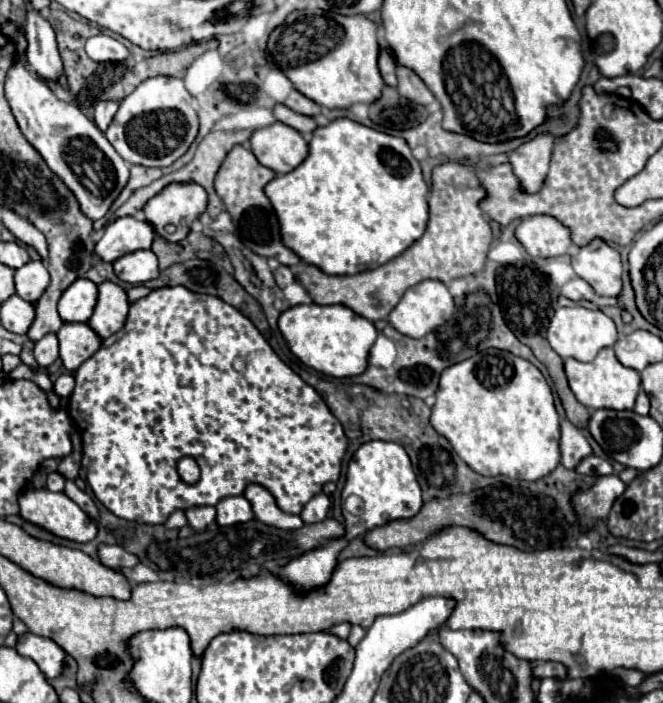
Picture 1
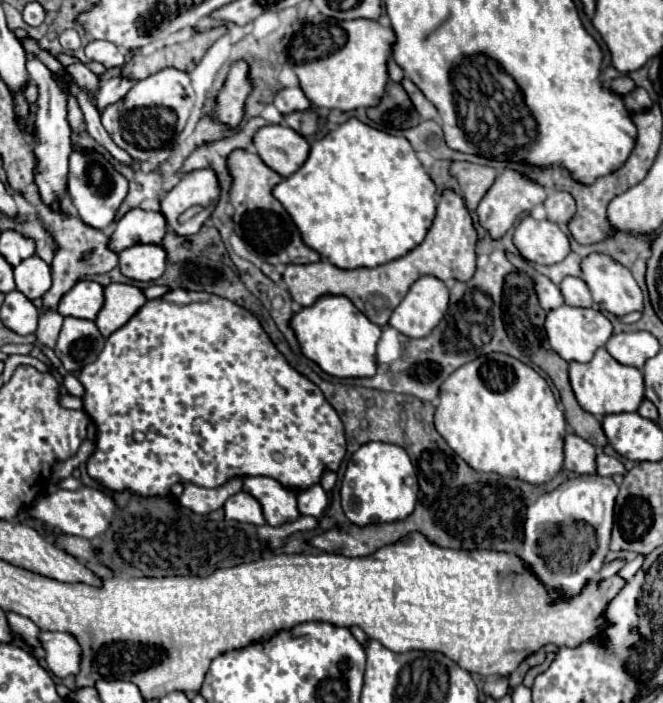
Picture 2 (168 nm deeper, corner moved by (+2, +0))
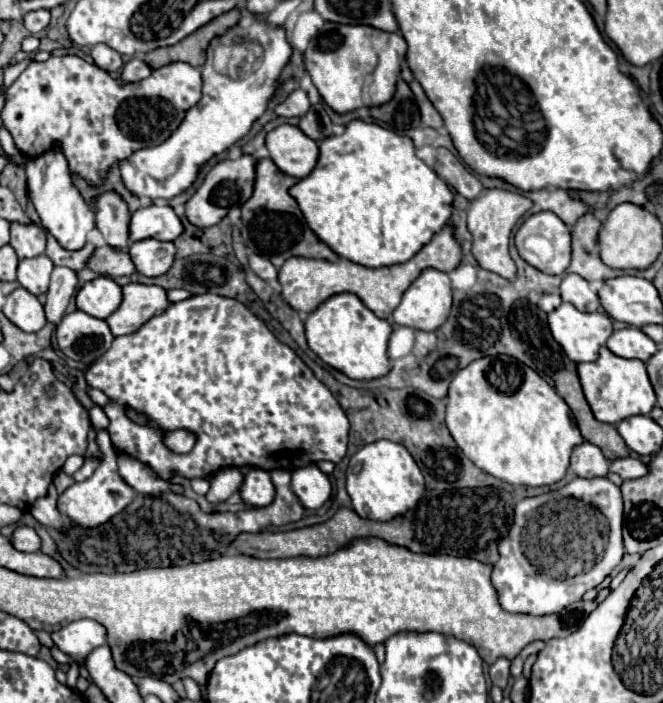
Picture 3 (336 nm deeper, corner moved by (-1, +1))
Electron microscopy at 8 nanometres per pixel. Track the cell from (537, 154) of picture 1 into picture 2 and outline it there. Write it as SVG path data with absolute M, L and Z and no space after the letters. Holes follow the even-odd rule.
M505 169L497 179L495 183L491 185L491 189L485 193L485 197L481 199L479 207L477 207L477 219L479 219L479 225L491 235L491 239L499 241L515 223L515 219L525 213L525 211L531 211L533 207L537 205L543 205L543 201L547 199L547 191L537 185L537 183L531 183L527 181L521 173L515 173L513 169Z

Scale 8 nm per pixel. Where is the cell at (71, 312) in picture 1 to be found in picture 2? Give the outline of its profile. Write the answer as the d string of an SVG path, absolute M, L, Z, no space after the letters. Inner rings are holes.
M79 281L71 291L67 291L61 301L59 301L59 313L61 315L71 315L71 317L81 317L81 319L95 319L99 309L103 307L103 285L95 281Z

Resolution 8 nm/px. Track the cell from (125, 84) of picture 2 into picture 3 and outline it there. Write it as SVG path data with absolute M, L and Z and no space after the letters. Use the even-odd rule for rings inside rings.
M132 58L124 68L122 68L122 74L118 78L118 82L124 86L124 84L132 84L132 82L140 82L144 80L146 76L150 76L152 68L146 66L142 60L138 58Z

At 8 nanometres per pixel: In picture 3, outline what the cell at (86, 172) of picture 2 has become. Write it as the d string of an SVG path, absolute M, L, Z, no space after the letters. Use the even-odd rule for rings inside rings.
M114 190L102 192L96 198L96 228L102 232L106 244L114 248L128 246L130 212L122 196Z

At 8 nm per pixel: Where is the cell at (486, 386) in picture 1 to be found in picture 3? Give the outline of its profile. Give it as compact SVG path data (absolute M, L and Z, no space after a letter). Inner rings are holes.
M506 354L474 360L456 372L448 388L446 426L480 470L514 486L560 482L572 448L584 440L568 404L556 390L532 368Z

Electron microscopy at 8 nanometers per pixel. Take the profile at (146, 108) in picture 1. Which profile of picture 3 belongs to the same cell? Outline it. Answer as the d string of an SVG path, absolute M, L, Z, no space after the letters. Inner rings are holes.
M50 56L46 62L32 60L26 70L16 78L6 92L6 104L2 110L2 120L14 138L14 144L28 156L38 156L46 152L52 142L58 142L68 158L70 170L78 172L90 182L104 176L110 166L128 158L132 152L148 146L162 144L168 136L182 124L188 108L192 108L202 92L200 68L184 62L172 62L164 68L152 70L152 74L140 82L120 86L118 80L110 78L106 70L84 62L78 56Z

